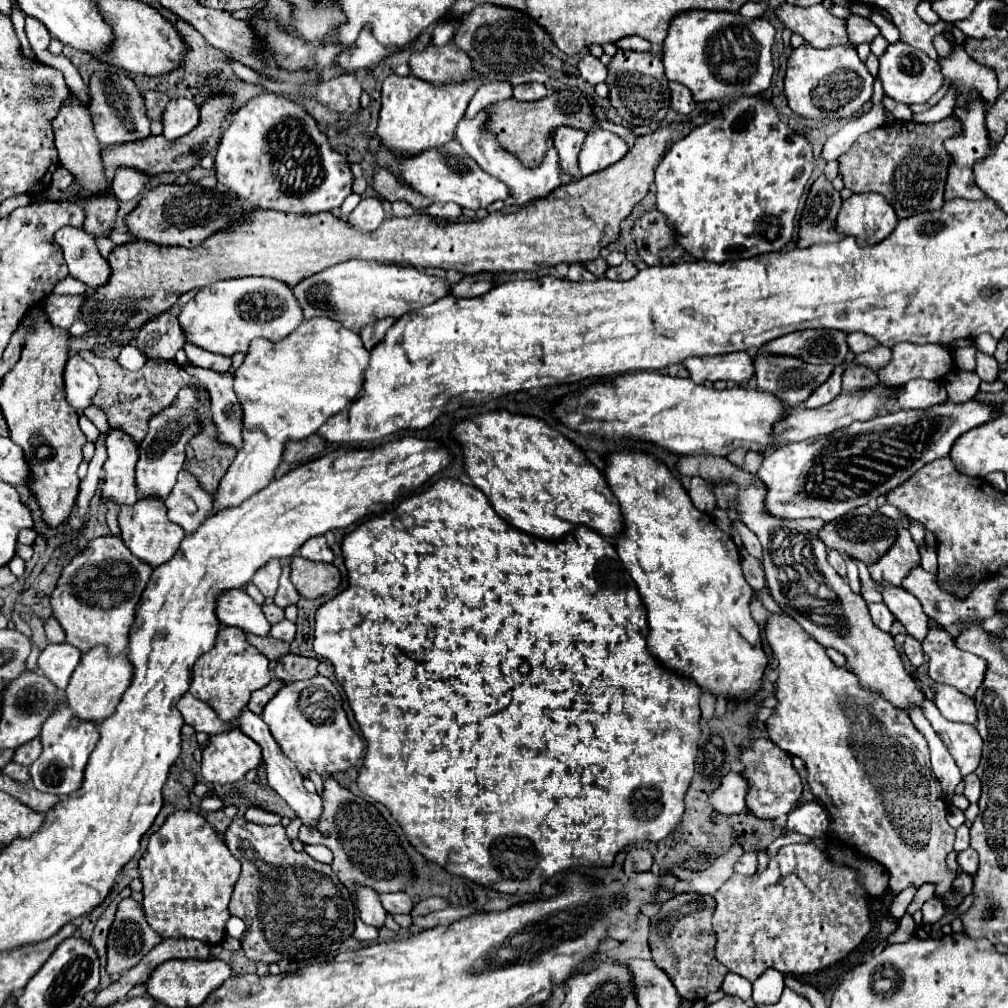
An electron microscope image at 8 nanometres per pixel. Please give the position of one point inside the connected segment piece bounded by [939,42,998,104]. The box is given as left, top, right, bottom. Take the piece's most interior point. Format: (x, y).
(958, 66)

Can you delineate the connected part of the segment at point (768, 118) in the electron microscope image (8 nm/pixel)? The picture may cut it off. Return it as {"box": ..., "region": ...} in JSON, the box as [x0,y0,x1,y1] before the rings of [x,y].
{"box":[656,96,814,262],"region":[[[744,96],[678,140],[656,168],[656,208],[674,228],[678,244],[696,260],[726,262],[750,258],[764,252],[778,252],[794,238],[794,216],[802,190],[812,174],[814,158],[810,142],[778,118],[770,102]]]}

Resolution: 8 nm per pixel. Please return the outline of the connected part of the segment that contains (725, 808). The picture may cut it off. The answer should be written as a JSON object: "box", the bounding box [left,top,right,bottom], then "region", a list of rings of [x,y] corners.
{"box":[710,772,748,814],"region":[[[728,772],[718,790],[710,794],[710,804],[722,814],[738,814],[746,810],[746,794],[748,794],[748,780],[738,772]]]}

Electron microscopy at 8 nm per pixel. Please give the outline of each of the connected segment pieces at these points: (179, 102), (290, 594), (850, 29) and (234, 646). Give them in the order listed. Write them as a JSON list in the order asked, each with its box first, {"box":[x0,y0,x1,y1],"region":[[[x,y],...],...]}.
[{"box":[162,98,198,140],"region":[[[170,98],[166,104],[166,110],[162,114],[164,124],[164,136],[168,140],[176,140],[184,134],[188,134],[194,126],[198,126],[198,106],[188,98]]]},{"box":[274,558,300,608],"region":[[[290,558],[290,560],[282,560],[280,586],[278,586],[278,592],[276,592],[276,596],[274,596],[274,604],[280,606],[280,608],[286,608],[286,606],[296,604],[296,602],[300,600],[298,590],[296,590],[294,584],[290,582],[290,564],[292,564],[292,558]]]},{"box":[846,14,880,46],"region":[[[854,14],[846,18],[846,32],[848,32],[848,40],[856,46],[862,42],[872,42],[876,38],[876,34],[880,34],[878,26],[874,26],[870,20],[854,16]]]},{"box":[190,626,272,722],"region":[[[224,626],[218,630],[214,648],[196,660],[190,692],[198,700],[206,702],[222,722],[230,722],[242,714],[250,694],[266,686],[270,680],[272,676],[266,656],[262,656],[252,644],[246,642],[246,634],[240,628]]]}]

